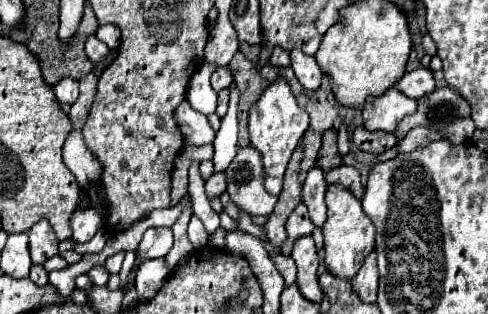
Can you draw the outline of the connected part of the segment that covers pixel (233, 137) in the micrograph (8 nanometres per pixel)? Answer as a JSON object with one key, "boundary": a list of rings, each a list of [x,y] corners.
{"boundary":[[[232,79],[232,87],[230,87],[230,107],[228,107],[228,113],[226,113],[226,121],[222,121],[222,127],[220,131],[216,133],[216,139],[214,139],[214,173],[220,173],[224,171],[232,159],[236,157],[238,153],[238,97],[240,97],[240,91]]]}

